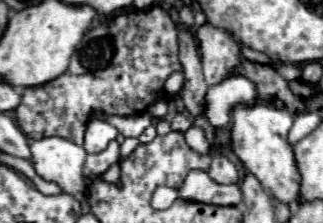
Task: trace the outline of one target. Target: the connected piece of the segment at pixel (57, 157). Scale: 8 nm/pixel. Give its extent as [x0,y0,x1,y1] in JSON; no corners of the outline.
[30,137,86,201]

